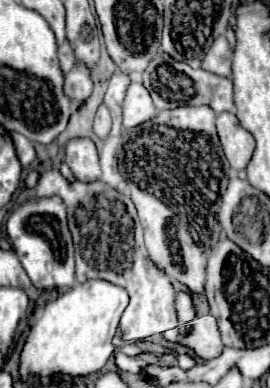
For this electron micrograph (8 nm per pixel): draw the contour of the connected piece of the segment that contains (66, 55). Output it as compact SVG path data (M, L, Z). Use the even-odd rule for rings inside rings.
M64 41L64 43L60 45L60 49L58 49L58 59L60 59L60 65L62 65L62 71L64 71L64 73L68 73L68 71L72 69L72 65L76 63L74 51L72 51L72 47L70 47L68 41Z

